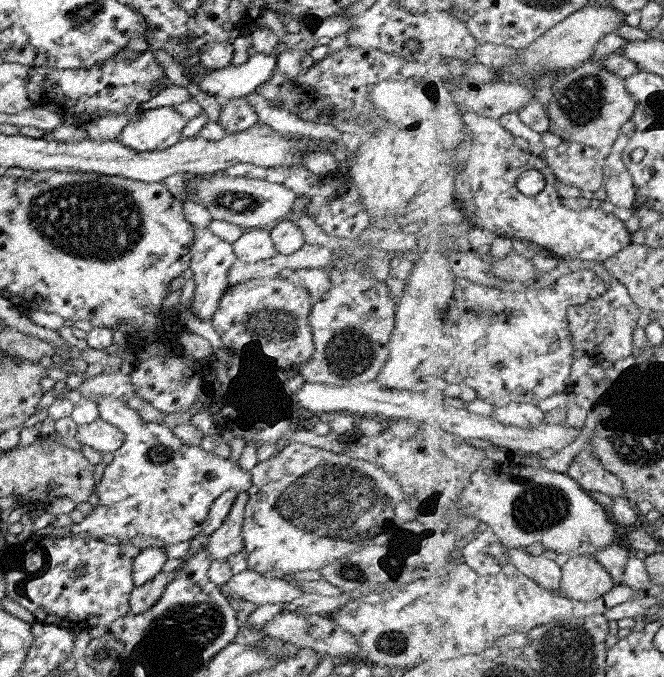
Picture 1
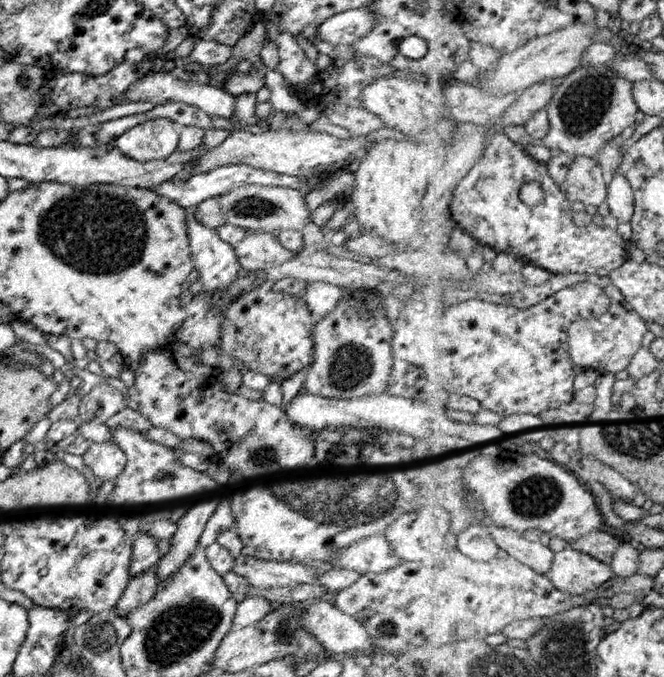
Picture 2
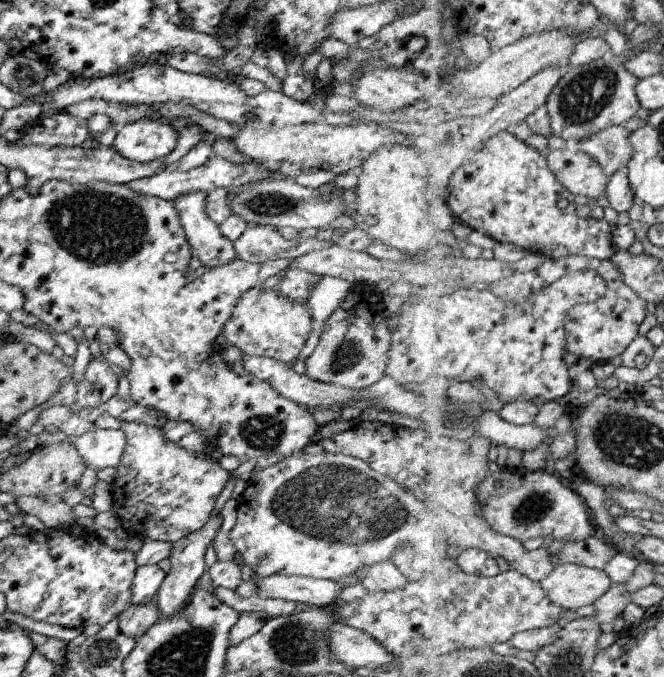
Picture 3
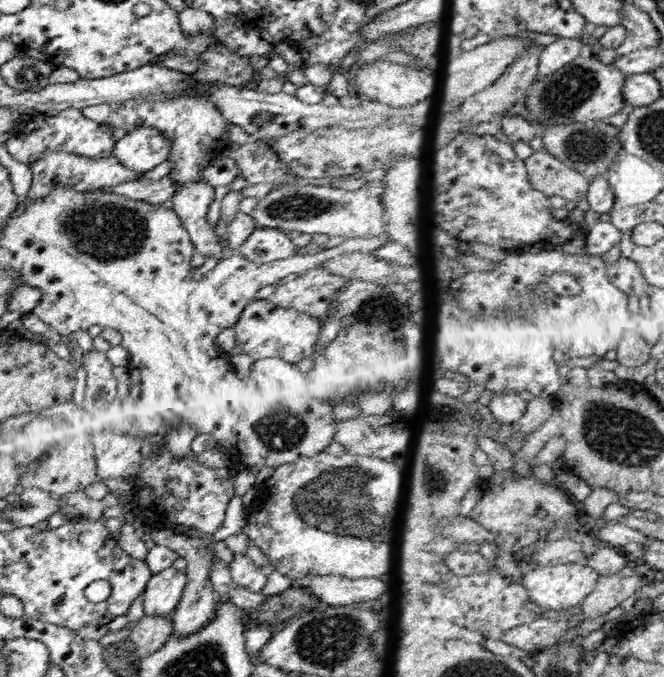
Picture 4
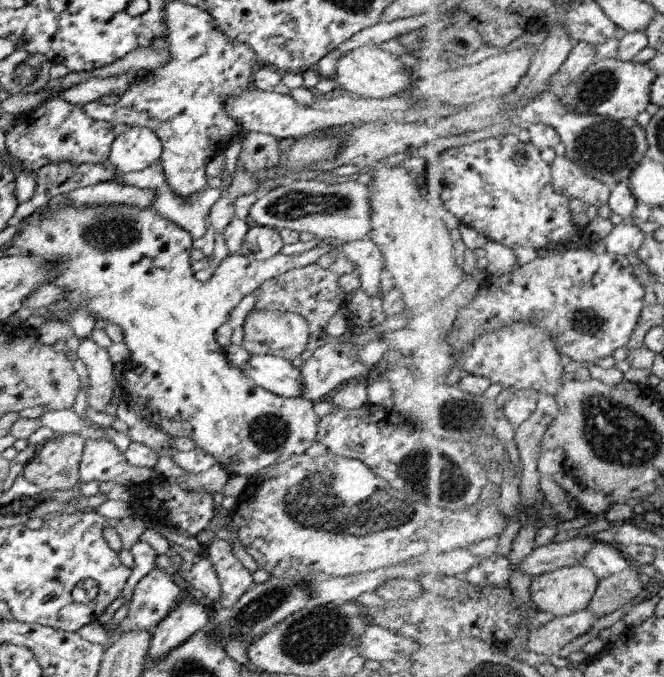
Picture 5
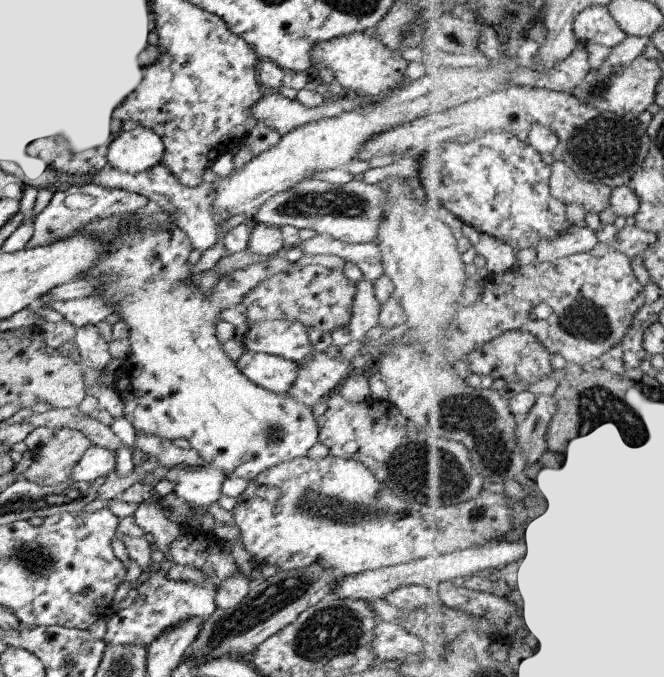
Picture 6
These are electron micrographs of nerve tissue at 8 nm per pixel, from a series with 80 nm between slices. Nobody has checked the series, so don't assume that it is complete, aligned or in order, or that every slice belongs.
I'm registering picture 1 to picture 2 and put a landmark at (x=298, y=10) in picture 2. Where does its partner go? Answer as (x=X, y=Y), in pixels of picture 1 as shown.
(x=298, y=8)

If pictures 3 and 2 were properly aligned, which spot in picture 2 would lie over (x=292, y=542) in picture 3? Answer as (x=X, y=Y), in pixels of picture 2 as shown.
(x=289, y=524)

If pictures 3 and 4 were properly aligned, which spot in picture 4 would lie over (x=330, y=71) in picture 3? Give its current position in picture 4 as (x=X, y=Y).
(x=343, y=74)

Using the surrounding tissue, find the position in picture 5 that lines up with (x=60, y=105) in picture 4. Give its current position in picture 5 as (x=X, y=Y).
(x=57, y=103)

